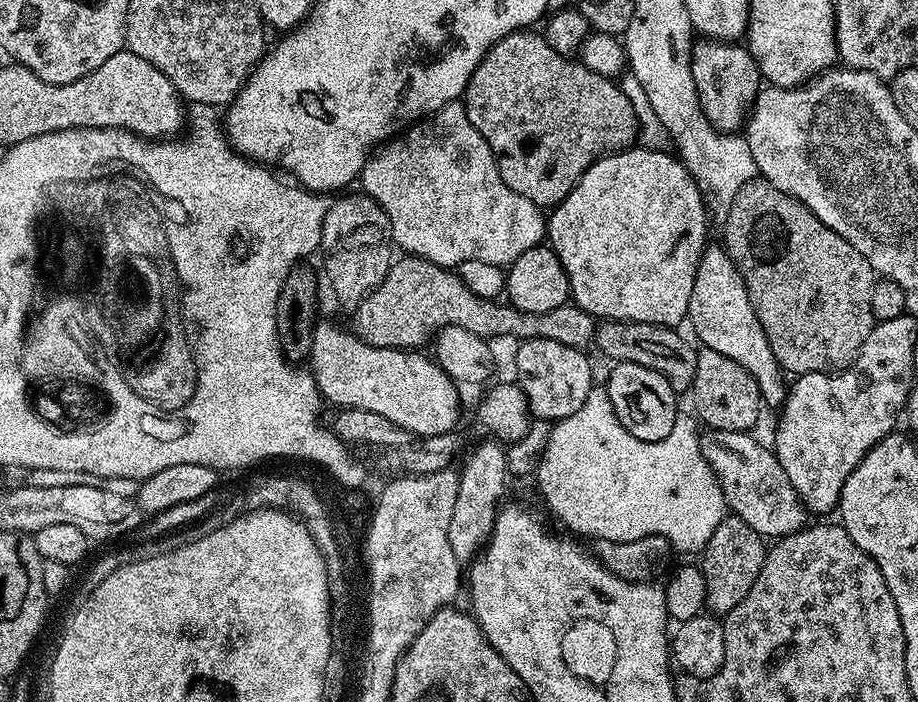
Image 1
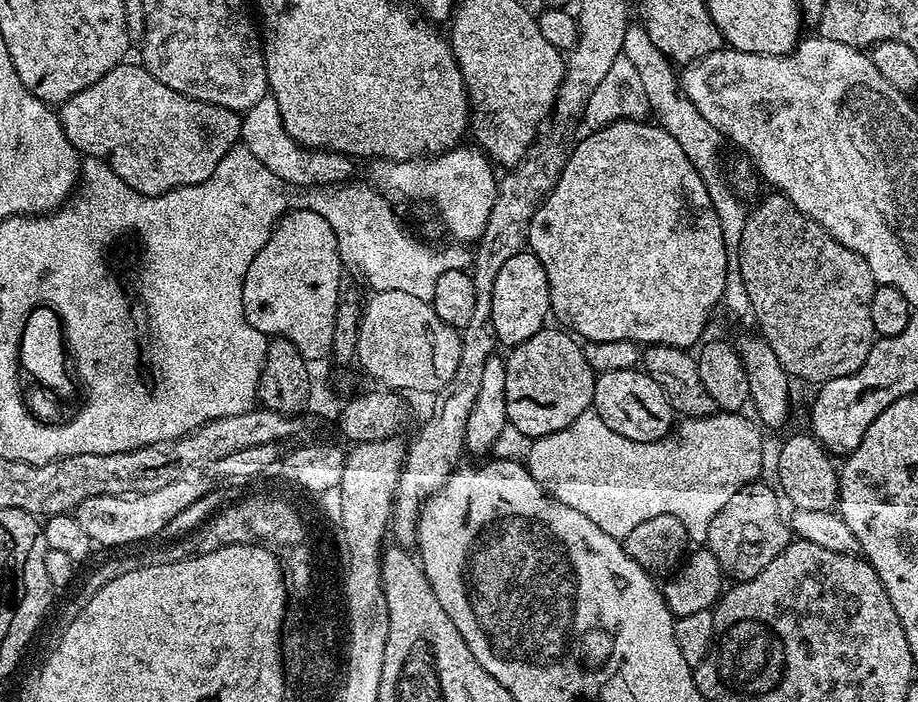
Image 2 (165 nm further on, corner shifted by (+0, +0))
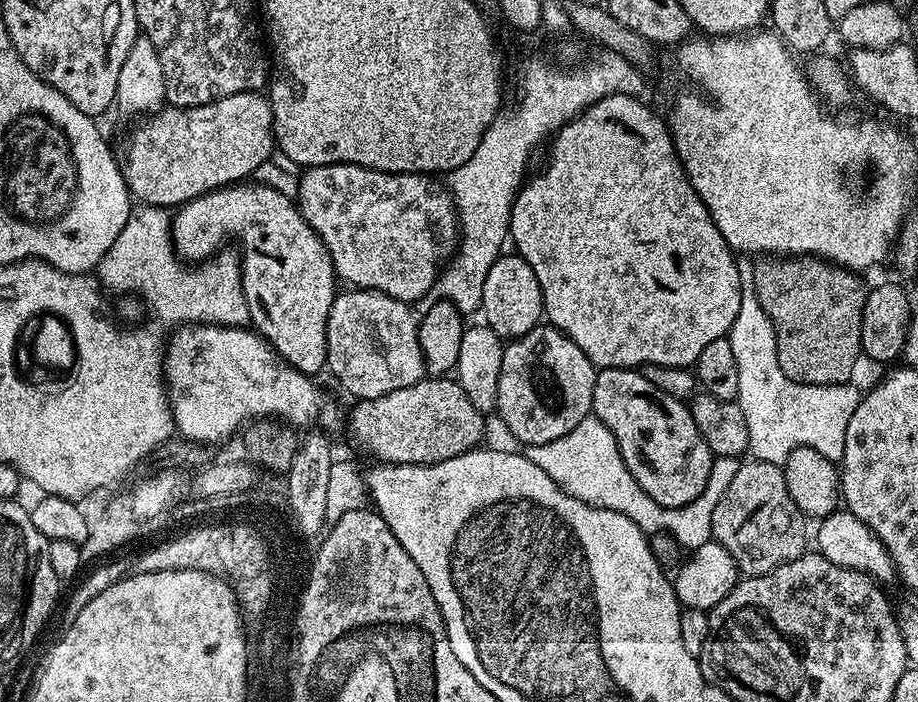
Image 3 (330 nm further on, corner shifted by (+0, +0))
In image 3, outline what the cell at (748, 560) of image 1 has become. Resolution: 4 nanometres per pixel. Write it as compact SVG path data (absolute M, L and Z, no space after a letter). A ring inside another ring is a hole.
M767 458L752 459L756 460L750 461L749 464L741 463L738 474L734 474L730 486L726 486L726 494L722 494L718 506L714 506L714 522L712 523L712 540L728 551L730 558L734 558L737 569L745 577L766 574L794 558L803 556L806 551L806 545L804 545L806 517L790 496L783 467L772 464Z

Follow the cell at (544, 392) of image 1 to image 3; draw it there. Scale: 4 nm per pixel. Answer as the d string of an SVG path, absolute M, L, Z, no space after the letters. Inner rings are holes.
M541 323L524 336L511 341L502 354L502 370L498 374L498 398L495 411L500 412L500 420L508 427L508 432L524 446L554 442L554 438L562 438L562 434L570 434L582 418L592 412L594 398L594 382L597 374L596 365L574 346L574 342L566 333L553 328L551 324Z

